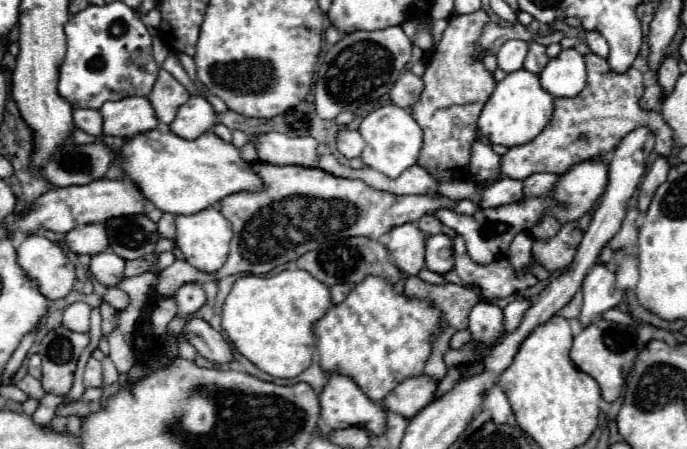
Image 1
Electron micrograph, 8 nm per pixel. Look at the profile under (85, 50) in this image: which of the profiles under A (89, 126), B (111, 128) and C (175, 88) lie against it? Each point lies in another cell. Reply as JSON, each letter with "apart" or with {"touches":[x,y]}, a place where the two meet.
{"A":{"touches":[86,108]},"B":{"touches":[121,98]},"C":{"touches":[155,81]}}

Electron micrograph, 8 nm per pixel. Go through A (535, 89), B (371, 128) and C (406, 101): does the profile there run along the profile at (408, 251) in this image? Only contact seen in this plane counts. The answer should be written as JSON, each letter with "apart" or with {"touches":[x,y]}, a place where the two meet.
{"A":"apart","B":"apart","C":"apart"}

